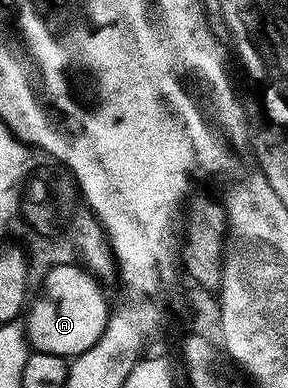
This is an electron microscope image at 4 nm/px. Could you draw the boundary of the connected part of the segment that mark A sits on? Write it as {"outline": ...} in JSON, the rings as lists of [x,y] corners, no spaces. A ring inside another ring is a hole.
{"outline":[[[74,265],[51,268],[41,282],[42,290],[39,291],[34,306],[32,301],[25,314],[26,336],[29,344],[39,353],[73,359],[92,351],[92,347],[100,343],[106,333],[111,306],[106,306],[105,297],[100,295],[99,282],[86,269]]]}

